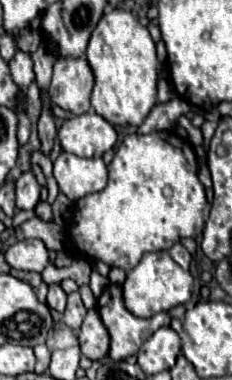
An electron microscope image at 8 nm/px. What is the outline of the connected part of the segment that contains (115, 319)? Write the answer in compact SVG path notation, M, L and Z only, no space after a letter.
M116 284L104 288L102 296L98 298L98 314L110 332L110 360L134 356L148 336L162 326L170 326L170 316L166 312L154 314L150 318L138 318L130 314L122 302L122 288Z

